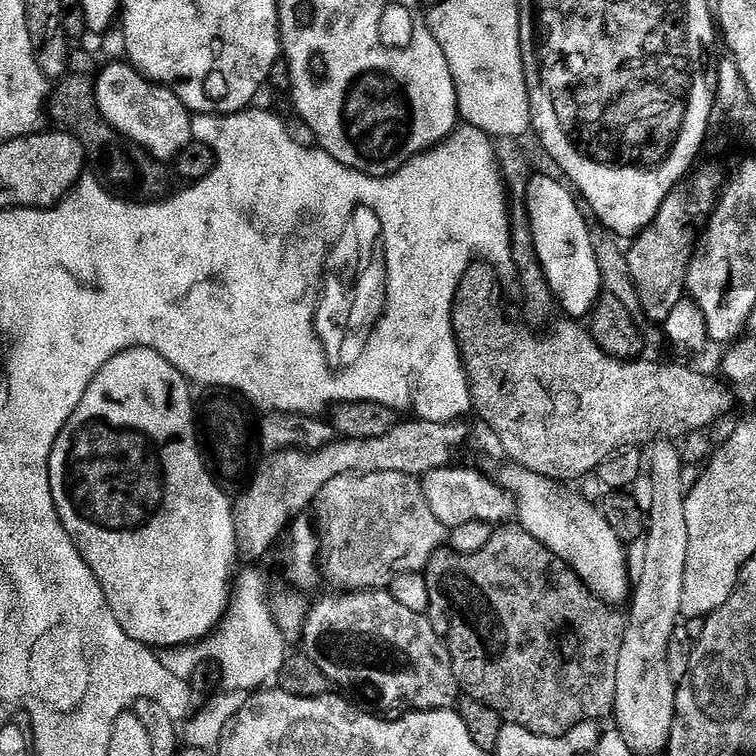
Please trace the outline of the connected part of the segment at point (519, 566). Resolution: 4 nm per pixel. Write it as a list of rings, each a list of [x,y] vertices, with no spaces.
[[[504,526],[496,532],[477,552],[464,552],[459,556],[456,552],[441,550],[435,552],[428,559],[424,567],[423,578],[428,591],[427,617],[432,623],[432,629],[438,639],[442,641],[446,649],[447,659],[452,665],[452,673],[456,675],[459,691],[469,700],[477,700],[490,710],[494,710],[500,716],[501,721],[517,724],[534,734],[543,736],[560,736],[569,732],[574,726],[578,726],[587,720],[603,721],[603,716],[613,711],[616,707],[616,671],[618,670],[618,654],[622,650],[624,641],[625,621],[615,616],[603,601],[596,599],[589,588],[580,583],[579,576],[558,559],[549,548],[542,546],[519,526]]]

